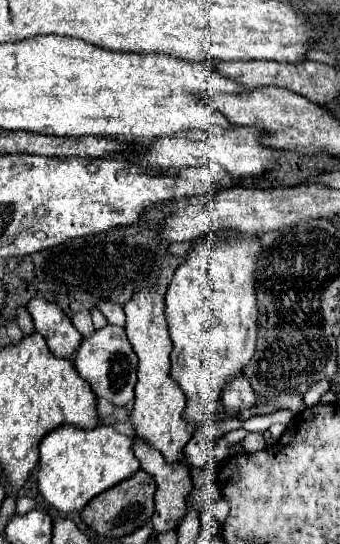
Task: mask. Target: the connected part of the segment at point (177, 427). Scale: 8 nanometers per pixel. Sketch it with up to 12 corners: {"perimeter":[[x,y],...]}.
{"perimeter":[[143,288],[127,304],[139,356],[135,436],[181,462],[193,428],[169,376],[163,294]]}

